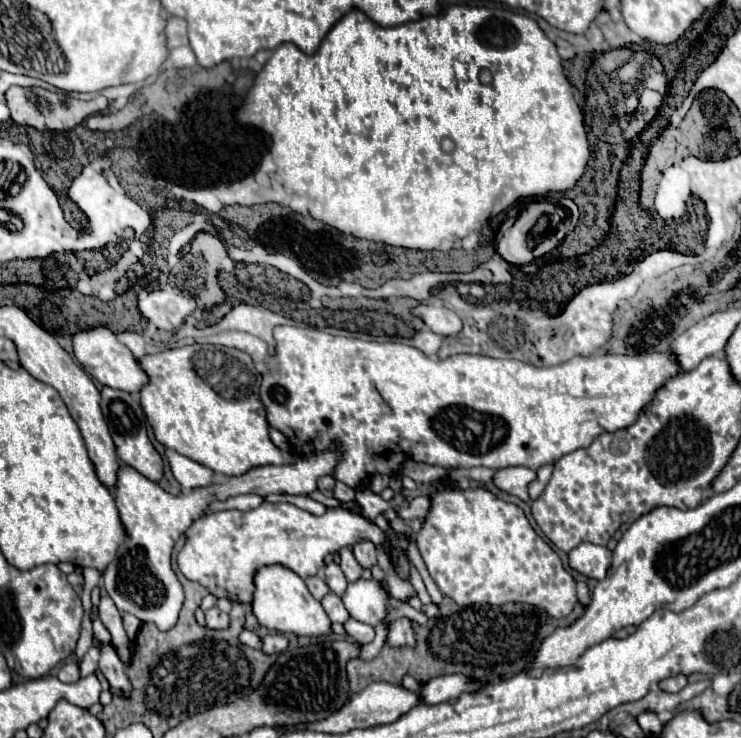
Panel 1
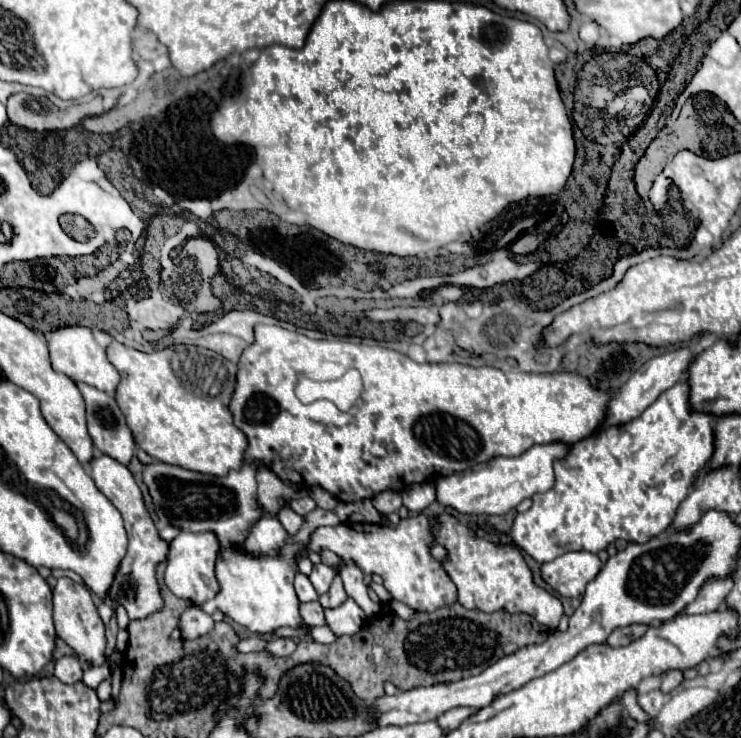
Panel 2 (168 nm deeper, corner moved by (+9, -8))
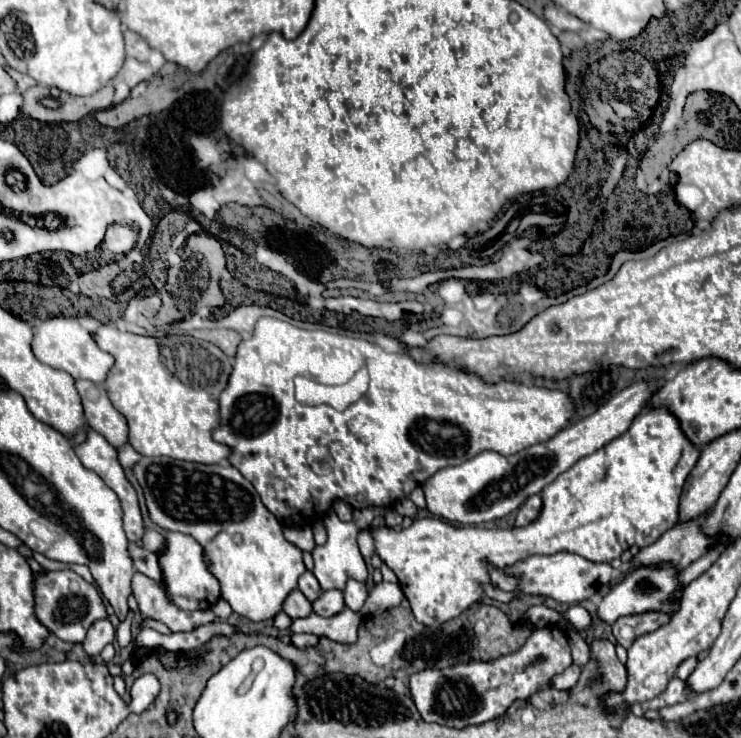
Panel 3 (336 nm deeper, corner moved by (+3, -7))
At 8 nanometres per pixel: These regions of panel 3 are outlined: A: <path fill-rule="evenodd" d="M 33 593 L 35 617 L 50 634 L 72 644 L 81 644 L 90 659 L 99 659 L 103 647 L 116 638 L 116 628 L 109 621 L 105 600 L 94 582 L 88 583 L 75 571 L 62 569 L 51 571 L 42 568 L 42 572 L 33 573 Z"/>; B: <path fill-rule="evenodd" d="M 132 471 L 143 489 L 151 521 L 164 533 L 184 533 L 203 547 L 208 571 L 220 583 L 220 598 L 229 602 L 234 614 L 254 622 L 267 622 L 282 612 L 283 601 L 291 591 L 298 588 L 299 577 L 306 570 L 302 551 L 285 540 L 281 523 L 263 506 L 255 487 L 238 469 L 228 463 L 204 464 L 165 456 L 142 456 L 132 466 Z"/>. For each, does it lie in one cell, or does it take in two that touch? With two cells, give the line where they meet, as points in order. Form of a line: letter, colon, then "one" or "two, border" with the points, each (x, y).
A: two, border (106, 618), (99, 618), (86, 631), (82, 642)
B: one

